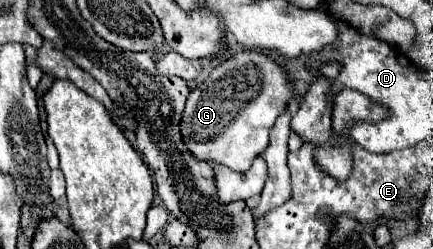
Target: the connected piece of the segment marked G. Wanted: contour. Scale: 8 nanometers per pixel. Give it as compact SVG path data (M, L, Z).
M242 49L212 67L210 75L190 93L180 121L182 139L198 159L244 173L254 157L268 147L268 133L292 97L294 81L284 65L278 65L264 51Z

